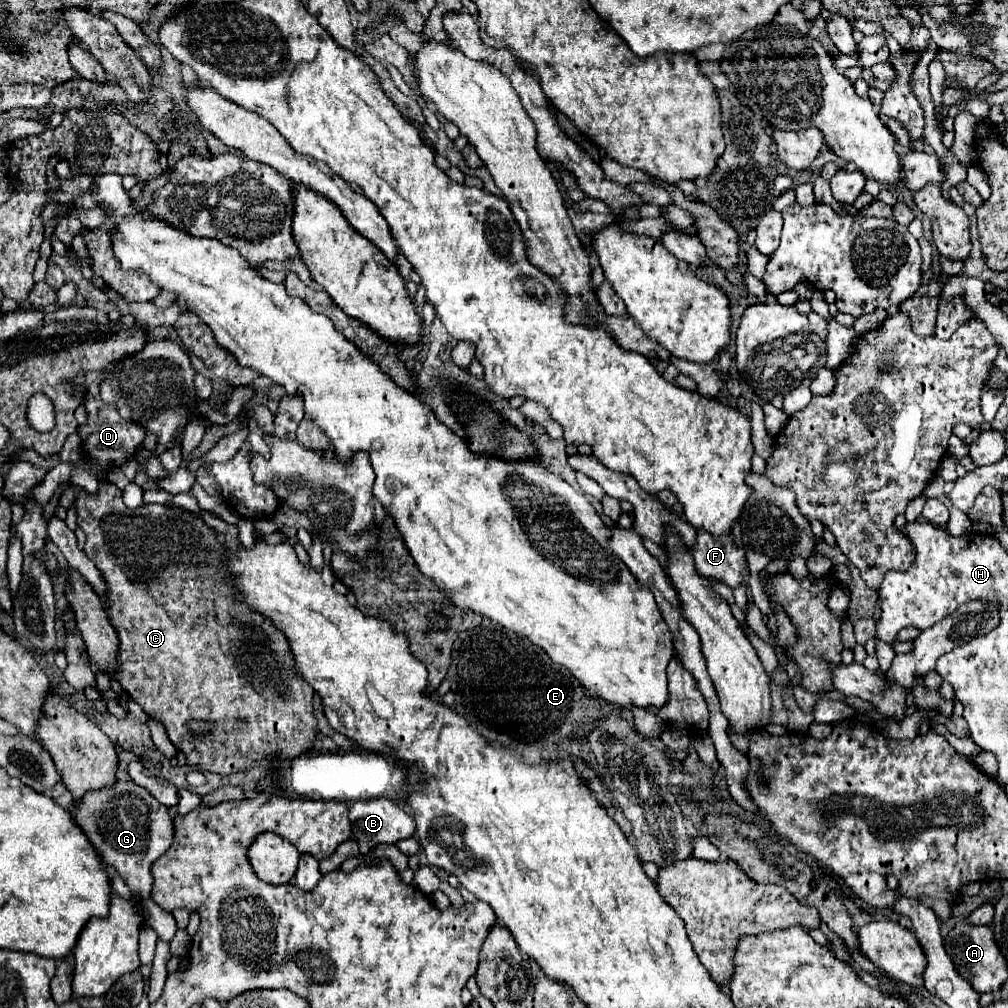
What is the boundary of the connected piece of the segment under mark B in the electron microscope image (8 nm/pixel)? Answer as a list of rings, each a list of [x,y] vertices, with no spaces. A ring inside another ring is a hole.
[[[387,798],[351,804],[349,820],[351,838],[359,844],[361,854],[373,852],[379,844],[395,846],[399,840],[415,834],[411,816]]]

